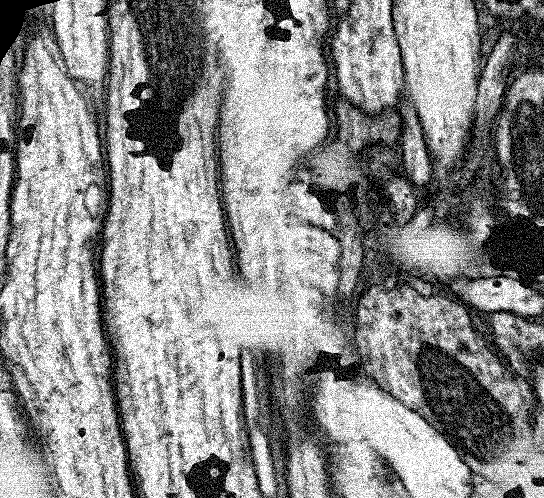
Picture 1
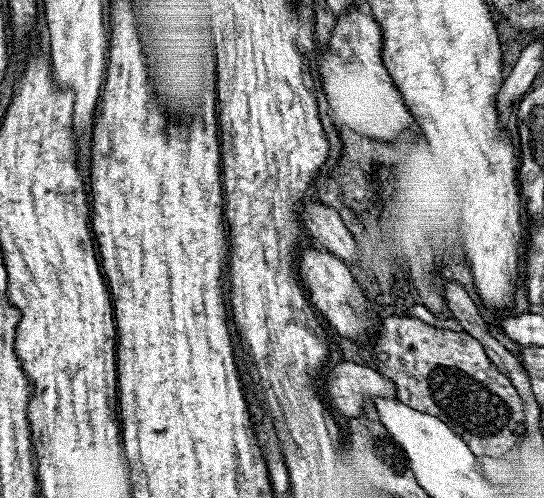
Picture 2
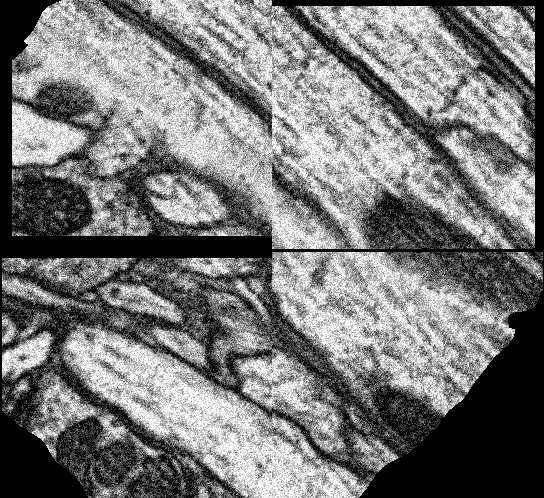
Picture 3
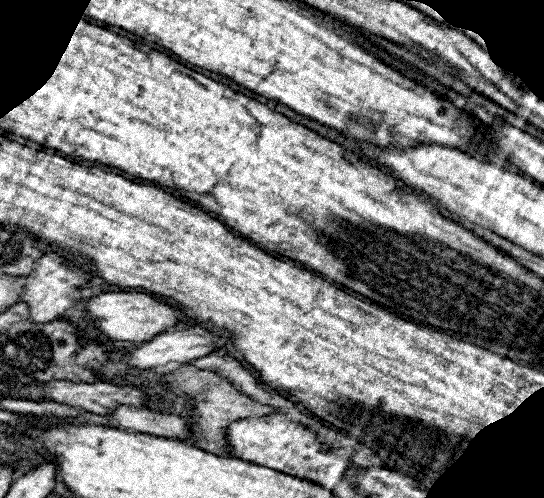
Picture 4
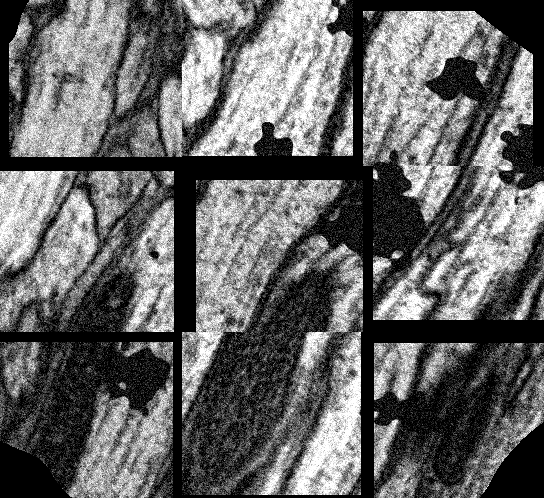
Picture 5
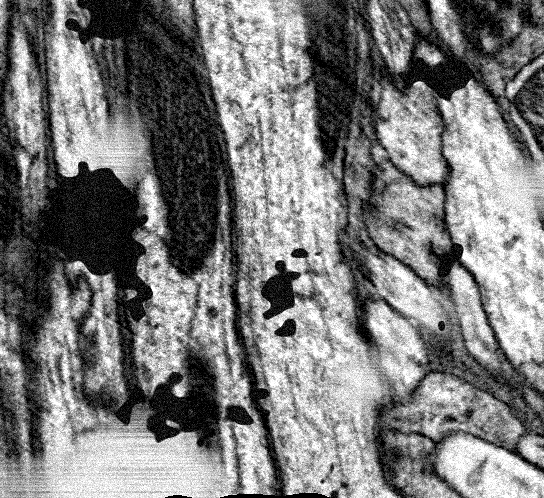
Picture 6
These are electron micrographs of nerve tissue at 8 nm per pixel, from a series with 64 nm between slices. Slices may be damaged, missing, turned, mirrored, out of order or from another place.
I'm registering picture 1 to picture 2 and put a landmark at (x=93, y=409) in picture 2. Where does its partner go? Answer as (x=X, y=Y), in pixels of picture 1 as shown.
(x=98, y=422)

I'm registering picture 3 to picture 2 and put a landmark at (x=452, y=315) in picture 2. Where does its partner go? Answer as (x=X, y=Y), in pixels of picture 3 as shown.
(x=104, y=298)

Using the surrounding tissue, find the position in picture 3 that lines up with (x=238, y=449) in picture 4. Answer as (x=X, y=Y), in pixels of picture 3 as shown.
(x=229, y=376)

